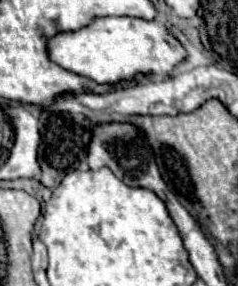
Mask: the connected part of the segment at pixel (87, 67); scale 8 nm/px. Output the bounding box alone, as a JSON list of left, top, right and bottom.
[49,17,187,83]

